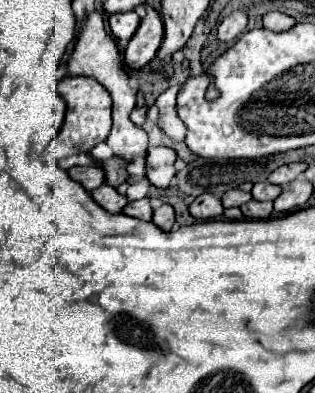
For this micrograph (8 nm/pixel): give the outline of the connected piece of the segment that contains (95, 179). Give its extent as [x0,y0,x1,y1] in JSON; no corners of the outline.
[67,165,105,191]

